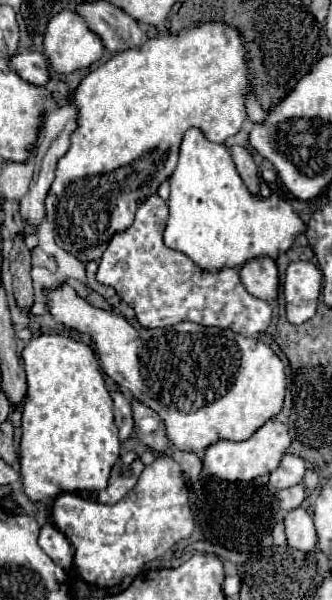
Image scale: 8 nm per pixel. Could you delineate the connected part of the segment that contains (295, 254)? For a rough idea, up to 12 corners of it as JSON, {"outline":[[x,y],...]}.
{"outline":[[307,238],[295,240],[293,248],[277,258],[281,278],[287,264],[315,258]]}

